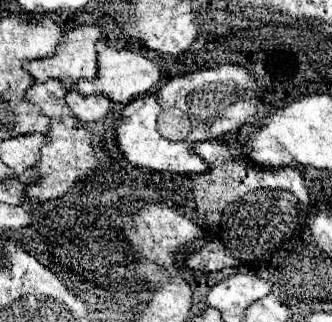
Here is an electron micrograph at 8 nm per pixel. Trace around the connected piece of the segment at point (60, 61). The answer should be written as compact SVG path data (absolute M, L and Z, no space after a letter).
M85 25L85 27L71 29L63 35L63 41L59 43L59 49L55 49L55 53L51 57L27 61L27 63L23 63L23 69L27 69L27 73L33 77L35 83L43 83L47 79L57 79L57 81L63 83L63 77L67 77L71 81L71 87L75 87L75 83L79 79L89 79L91 81L97 73L95 41L99 37L101 37L101 29L95 27L95 25Z

